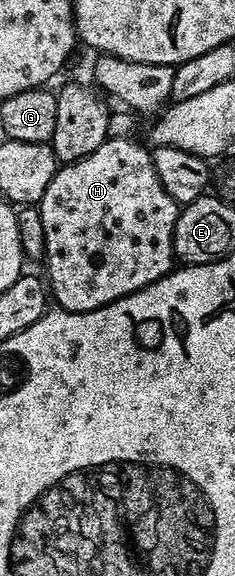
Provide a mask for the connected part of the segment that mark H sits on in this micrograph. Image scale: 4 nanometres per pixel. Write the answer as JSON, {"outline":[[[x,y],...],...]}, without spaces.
{"outline":[[[135,137],[131,138],[109,138],[101,146],[94,148],[90,156],[86,156],[77,162],[69,162],[61,165],[56,174],[50,180],[50,185],[46,187],[46,192],[42,200],[38,203],[38,209],[42,216],[42,228],[46,232],[46,248],[42,265],[48,269],[46,273],[46,285],[54,299],[55,305],[62,310],[68,310],[71,314],[90,314],[103,311],[111,307],[122,296],[138,292],[154,280],[166,276],[174,268],[174,255],[172,245],[174,244],[174,224],[178,220],[181,207],[172,199],[170,192],[162,188],[162,180],[158,180],[158,172],[154,172],[154,160],[152,159],[152,150],[144,147],[142,143],[136,142]]]}

